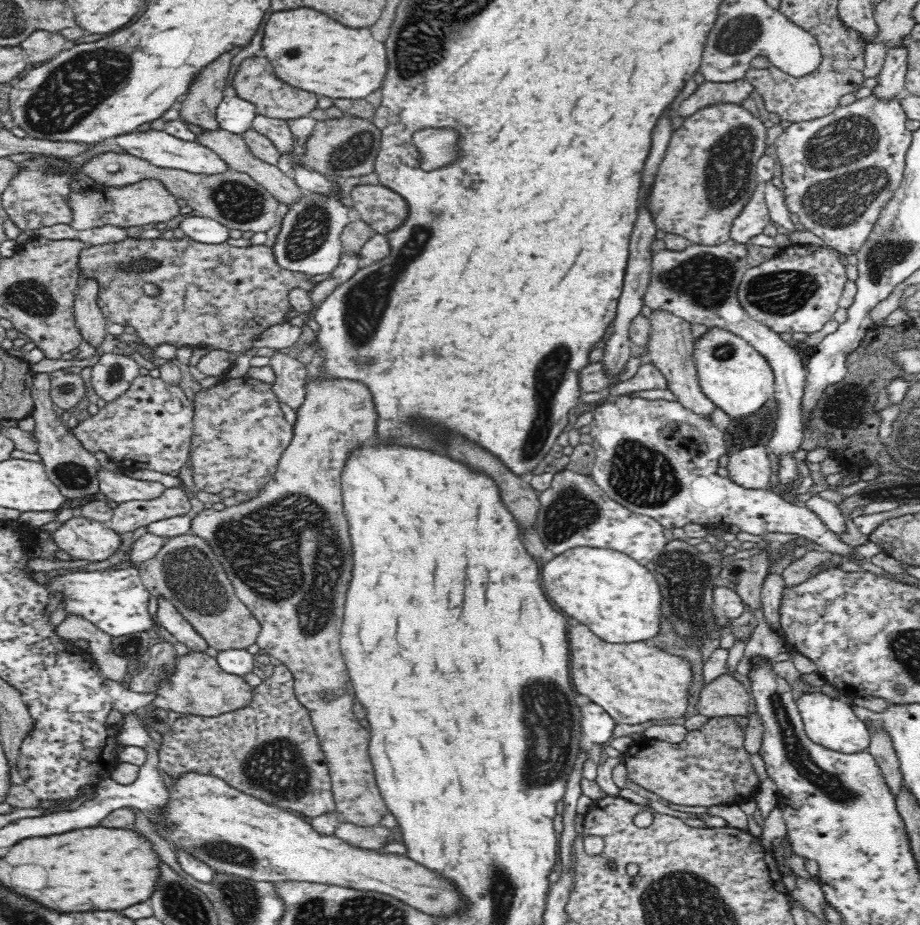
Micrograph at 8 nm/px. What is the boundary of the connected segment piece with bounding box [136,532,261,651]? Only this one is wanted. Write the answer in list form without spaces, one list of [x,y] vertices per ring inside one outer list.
[[[192,532],[170,537],[154,559],[140,562],[136,568],[146,591],[152,596],[161,596],[170,601],[182,617],[208,641],[208,646],[218,651],[246,650],[256,643],[261,625],[234,594],[226,572],[222,570],[206,539]]]

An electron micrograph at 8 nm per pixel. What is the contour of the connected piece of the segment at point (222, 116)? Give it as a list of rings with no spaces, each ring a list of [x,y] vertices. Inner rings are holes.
[[[226,96],[216,110],[220,129],[242,135],[251,129],[257,116],[254,104],[236,96]]]

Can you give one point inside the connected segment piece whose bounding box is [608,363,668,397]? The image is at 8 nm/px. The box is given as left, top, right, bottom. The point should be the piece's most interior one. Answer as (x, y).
(648, 377)

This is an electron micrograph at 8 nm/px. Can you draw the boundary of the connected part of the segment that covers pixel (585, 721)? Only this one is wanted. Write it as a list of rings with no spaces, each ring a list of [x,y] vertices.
[[[590,701],[581,706],[581,730],[596,744],[604,744],[612,738],[616,722],[599,704]]]

